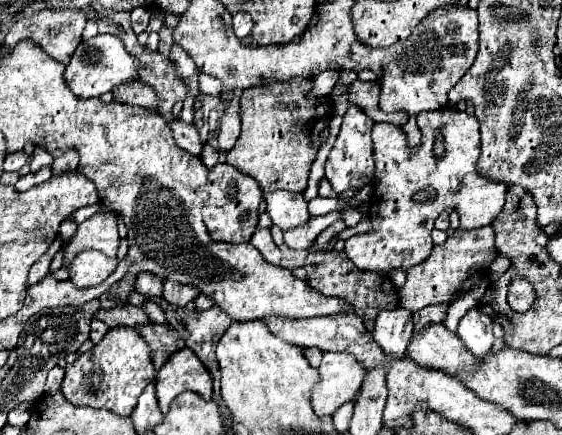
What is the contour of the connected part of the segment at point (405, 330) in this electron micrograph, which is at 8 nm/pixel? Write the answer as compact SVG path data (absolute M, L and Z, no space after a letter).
M397 307L393 311L383 311L381 317L377 317L373 337L387 357L401 359L405 357L411 331L413 331L411 311Z

